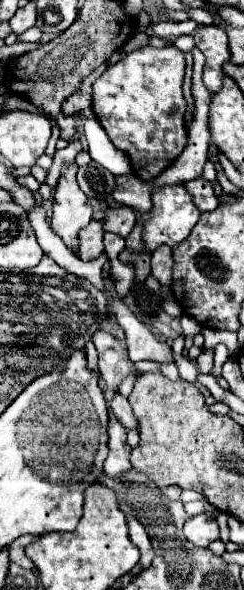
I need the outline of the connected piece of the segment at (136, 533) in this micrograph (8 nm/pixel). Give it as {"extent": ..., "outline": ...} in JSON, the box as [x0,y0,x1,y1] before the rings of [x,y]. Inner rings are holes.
{"extent":[128,517,154,569],"outline":[[[128,517],[128,529],[130,529],[130,541],[140,549],[142,557],[140,557],[140,563],[144,565],[144,569],[152,563],[152,557],[154,557],[154,551],[152,551],[152,543],[148,539],[148,533],[144,531],[142,523],[136,519],[136,517]]]}

